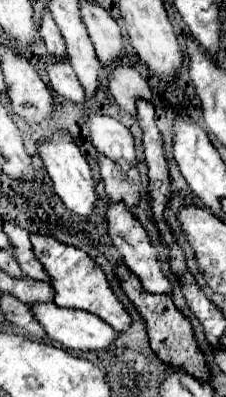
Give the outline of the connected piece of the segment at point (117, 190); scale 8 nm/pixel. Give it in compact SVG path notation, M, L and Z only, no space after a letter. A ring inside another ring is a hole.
M98 153L98 171L100 179L104 181L104 189L112 201L124 203L128 209L134 209L134 205L140 199L140 175L136 169L122 171L118 163Z

